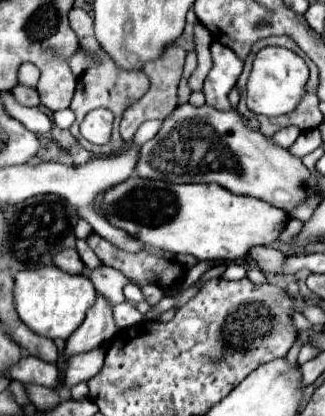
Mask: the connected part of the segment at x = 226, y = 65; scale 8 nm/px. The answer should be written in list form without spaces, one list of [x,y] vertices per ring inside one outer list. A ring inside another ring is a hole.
[[[221,42],[211,44],[211,58],[213,68],[207,74],[203,94],[209,106],[215,106],[217,110],[229,110],[229,90],[235,86],[237,74],[243,72],[243,60]]]

